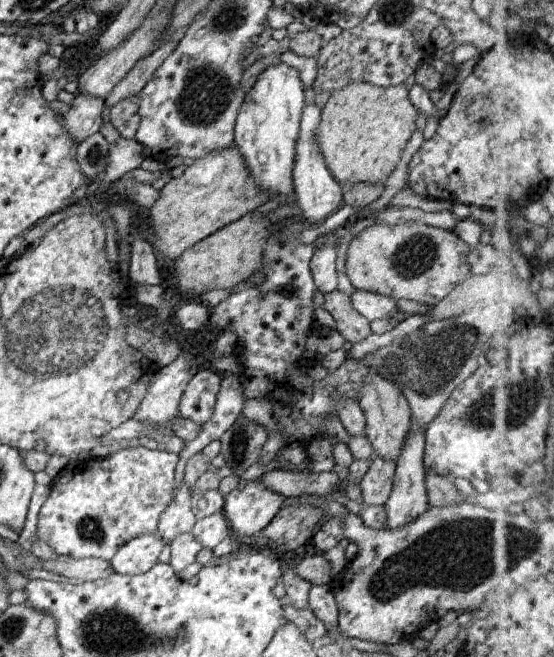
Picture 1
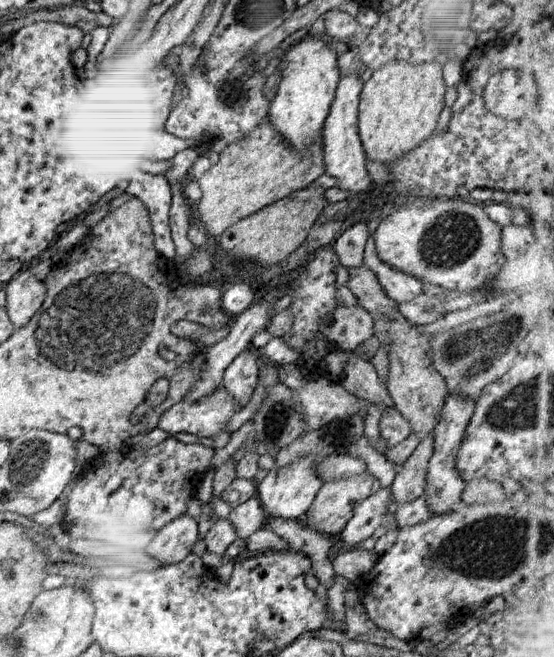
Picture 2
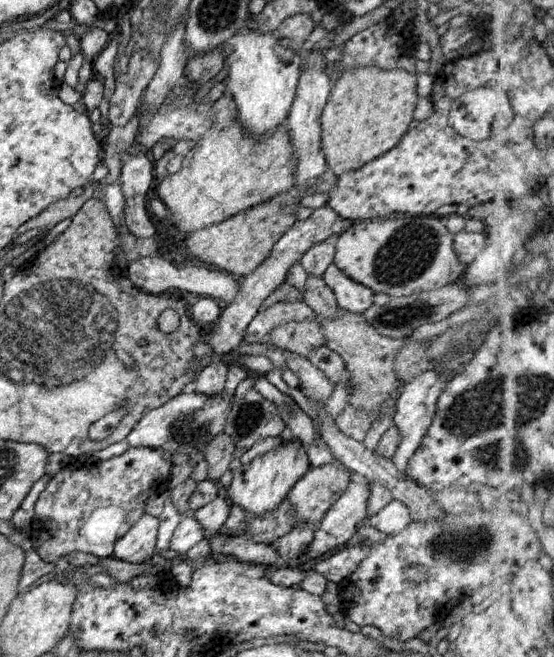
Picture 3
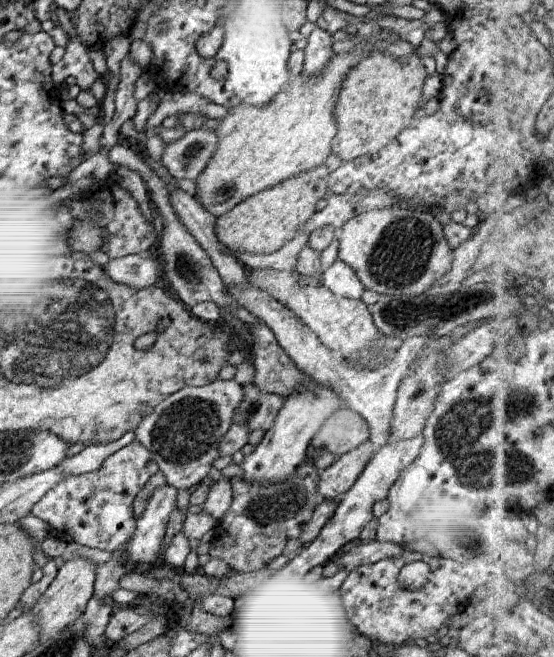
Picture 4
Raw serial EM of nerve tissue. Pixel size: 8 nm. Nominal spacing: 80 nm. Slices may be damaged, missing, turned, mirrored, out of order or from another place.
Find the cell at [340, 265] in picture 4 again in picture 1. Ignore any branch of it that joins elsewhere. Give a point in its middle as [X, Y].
[373, 306]

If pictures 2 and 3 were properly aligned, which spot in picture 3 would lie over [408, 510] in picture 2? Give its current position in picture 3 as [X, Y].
[379, 512]

